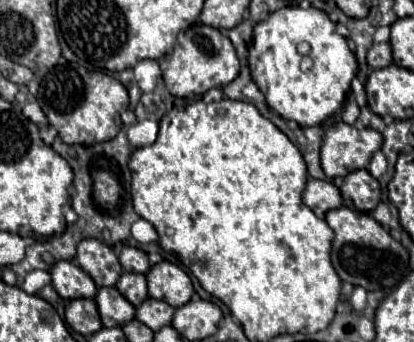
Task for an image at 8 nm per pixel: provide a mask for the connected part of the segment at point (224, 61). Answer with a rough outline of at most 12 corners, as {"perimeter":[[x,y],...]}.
{"perimeter":[[195,24],[159,60],[167,90],[201,96],[233,82],[239,58],[217,28]]}

